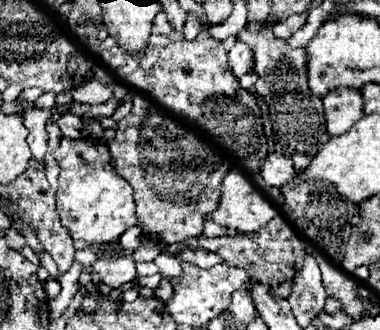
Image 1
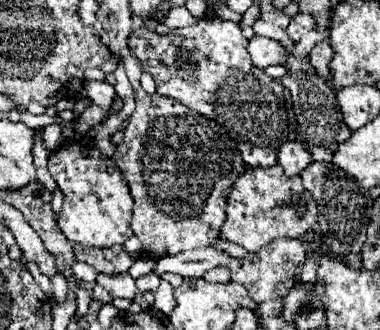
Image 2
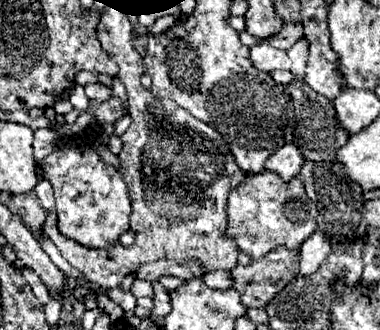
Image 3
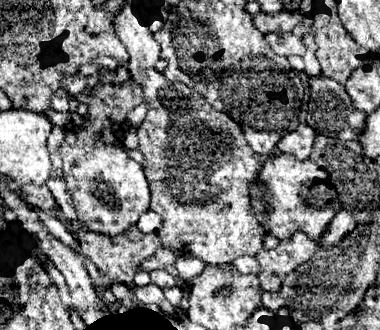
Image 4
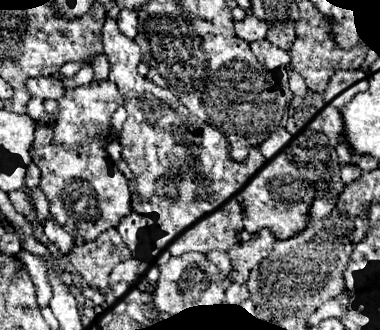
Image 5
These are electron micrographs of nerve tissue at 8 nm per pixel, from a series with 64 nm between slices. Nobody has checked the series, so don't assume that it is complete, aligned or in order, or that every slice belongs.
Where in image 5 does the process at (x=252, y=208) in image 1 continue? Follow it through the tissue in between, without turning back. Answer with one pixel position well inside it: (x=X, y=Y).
(x=272, y=194)

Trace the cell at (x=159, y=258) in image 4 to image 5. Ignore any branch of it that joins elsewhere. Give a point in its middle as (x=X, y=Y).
(x=126, y=271)

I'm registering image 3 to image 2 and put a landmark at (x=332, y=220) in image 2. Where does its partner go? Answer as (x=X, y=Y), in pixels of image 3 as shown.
(x=328, y=226)

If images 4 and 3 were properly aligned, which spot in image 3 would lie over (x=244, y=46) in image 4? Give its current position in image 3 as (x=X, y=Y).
(x=234, y=60)

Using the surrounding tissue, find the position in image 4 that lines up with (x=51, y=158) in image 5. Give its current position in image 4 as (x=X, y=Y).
(x=71, y=150)

